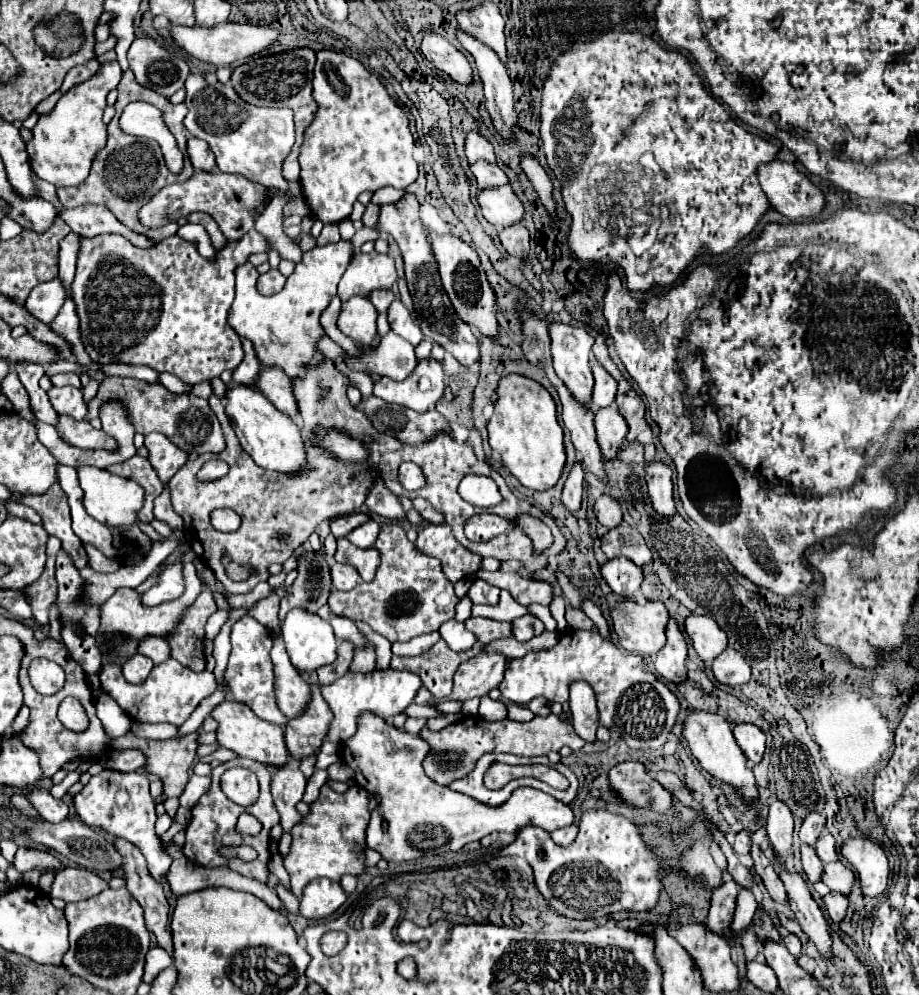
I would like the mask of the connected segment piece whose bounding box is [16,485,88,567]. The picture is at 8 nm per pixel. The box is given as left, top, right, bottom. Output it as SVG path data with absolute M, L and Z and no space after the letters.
M54 485L50 493L38 495L38 497L18 497L26 505L30 505L40 517L42 517L42 527L48 531L48 535L54 535L62 541L62 549L72 557L76 567L86 567L88 555L84 551L82 541L74 535L70 527L70 509L66 503L66 495L62 493L60 485Z

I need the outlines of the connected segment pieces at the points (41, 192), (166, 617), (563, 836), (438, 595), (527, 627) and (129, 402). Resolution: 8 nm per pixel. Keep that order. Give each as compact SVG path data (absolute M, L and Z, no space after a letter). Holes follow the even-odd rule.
M32 173L32 181L34 181L34 185L36 185L36 193L38 193L38 197L50 201L50 203L56 207L58 215L62 215L62 213L64 213L64 205L58 201L58 195L56 195L54 185L50 185L50 183L42 181L42 179L38 179L38 175L34 175L34 173Z
M186 563L184 569L182 569L182 575L184 575L184 593L178 597L178 599L172 599L172 601L166 601L166 603L160 603L160 605L154 605L154 607L148 607L148 605L142 605L142 597L136 593L135 589L120 588L108 599L100 605L100 629L98 629L98 637L96 637L96 643L98 647L102 649L102 655L106 657L106 653L110 651L104 643L104 637L102 633L128 633L130 637L134 639L142 639L146 635L156 635L156 637L162 637L162 635L168 635L176 629L178 621L180 621L180 615L182 611L186 609L186 605L190 605L190 601L194 601L200 593L200 579L196 575L196 567L192 563Z
M570 825L570 827L556 829L556 831L552 833L552 839L554 839L554 843L558 843L558 845L568 845L570 841L576 839L576 833L578 833L578 825Z
M382 525L382 533L374 545L382 555L382 565L372 583L360 583L352 591L334 591L330 609L336 617L364 621L372 631L382 633L390 643L410 641L412 637L438 631L438 627L454 617L458 597L452 583L444 577L440 561L426 557L414 549L406 533L398 525Z
M526 613L512 621L512 635L518 641L530 641L532 637L542 635L542 633L544 633L544 623L532 613Z
M106 377L96 393L96 397L88 403L88 417L86 421L100 417L100 407L106 401L120 401L126 407L126 417L134 425L136 433L148 435L152 431L158 431L166 435L174 445L178 445L184 453L218 453L226 449L226 441L220 429L220 423L212 409L208 407L206 399L192 397L192 395L176 395L170 393L164 385L160 383L148 383L140 379L130 379L130 377ZM194 407L194 415L188 415L190 409Z

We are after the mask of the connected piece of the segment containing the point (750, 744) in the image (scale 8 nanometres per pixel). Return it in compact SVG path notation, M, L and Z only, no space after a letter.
M750 723L734 725L734 737L736 737L736 743L742 747L744 755L752 763L758 763L762 759L766 737L764 737L764 733L756 725L750 725Z

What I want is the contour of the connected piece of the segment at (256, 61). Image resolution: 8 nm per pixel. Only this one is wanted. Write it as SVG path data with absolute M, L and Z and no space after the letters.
M298 47L282 53L272 55L260 55L244 65L238 65L232 71L232 87L238 91L238 95L252 105L262 107L290 107L294 111L294 123L296 140L290 155L284 159L284 177L287 181L298 181L300 165L298 163L298 147L302 145L304 129L312 123L316 113L316 101L312 99L312 69L314 69L316 53L308 47Z

